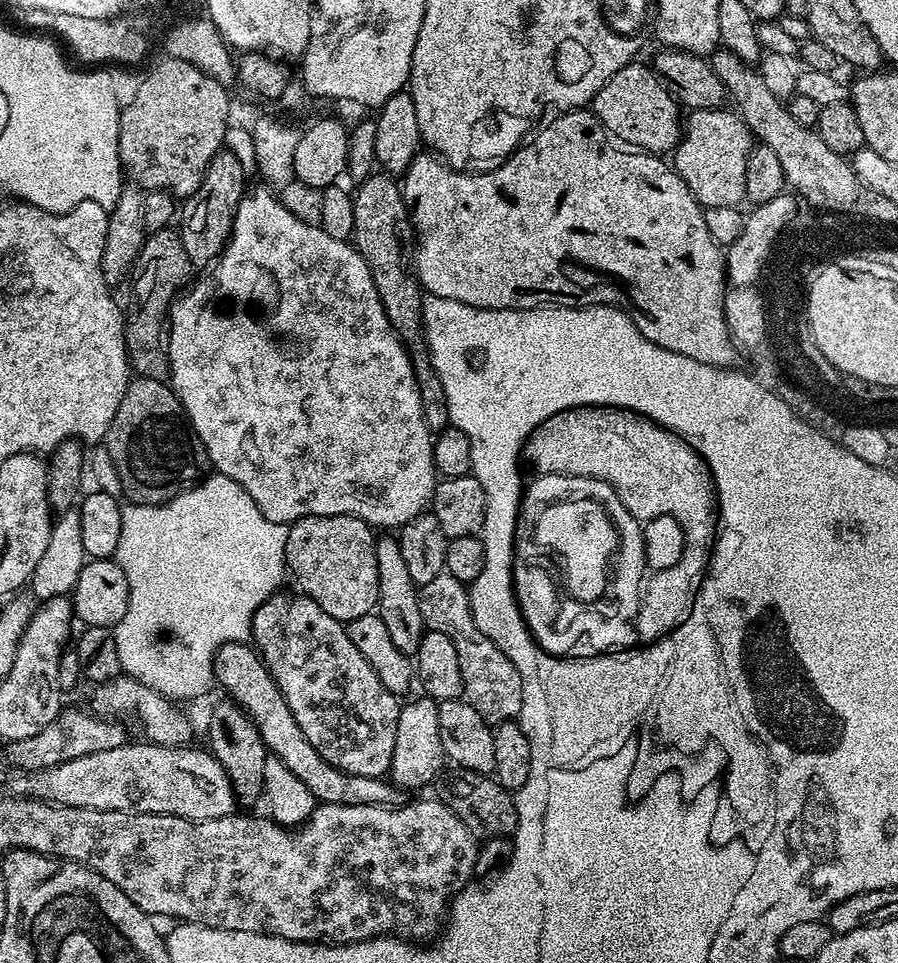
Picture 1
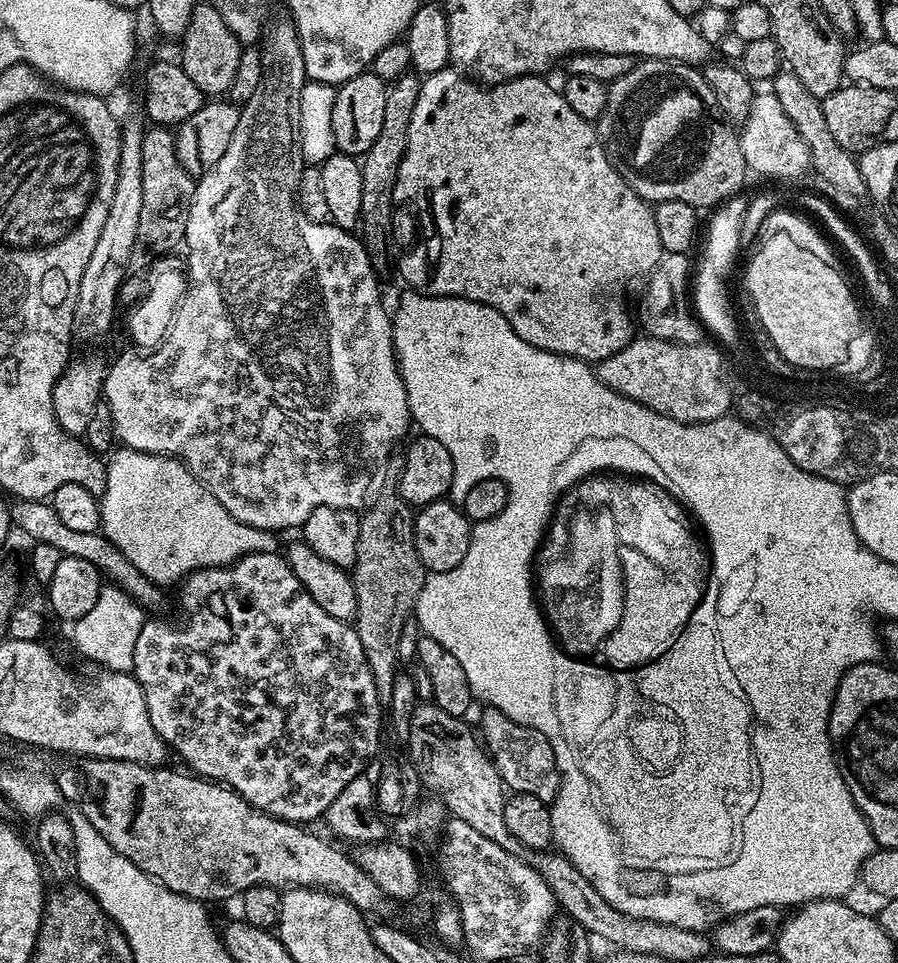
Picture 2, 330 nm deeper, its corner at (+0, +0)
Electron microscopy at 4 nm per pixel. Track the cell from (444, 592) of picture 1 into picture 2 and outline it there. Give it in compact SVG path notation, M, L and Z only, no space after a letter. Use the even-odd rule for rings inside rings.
M488 706L483 710L485 712L480 716L478 732L486 741L487 751L497 768L500 779L512 792L534 794L534 798L545 802L555 801L560 794L562 781L560 770L556 766L556 752L551 742L538 729L528 728L525 724L515 724L497 708Z

